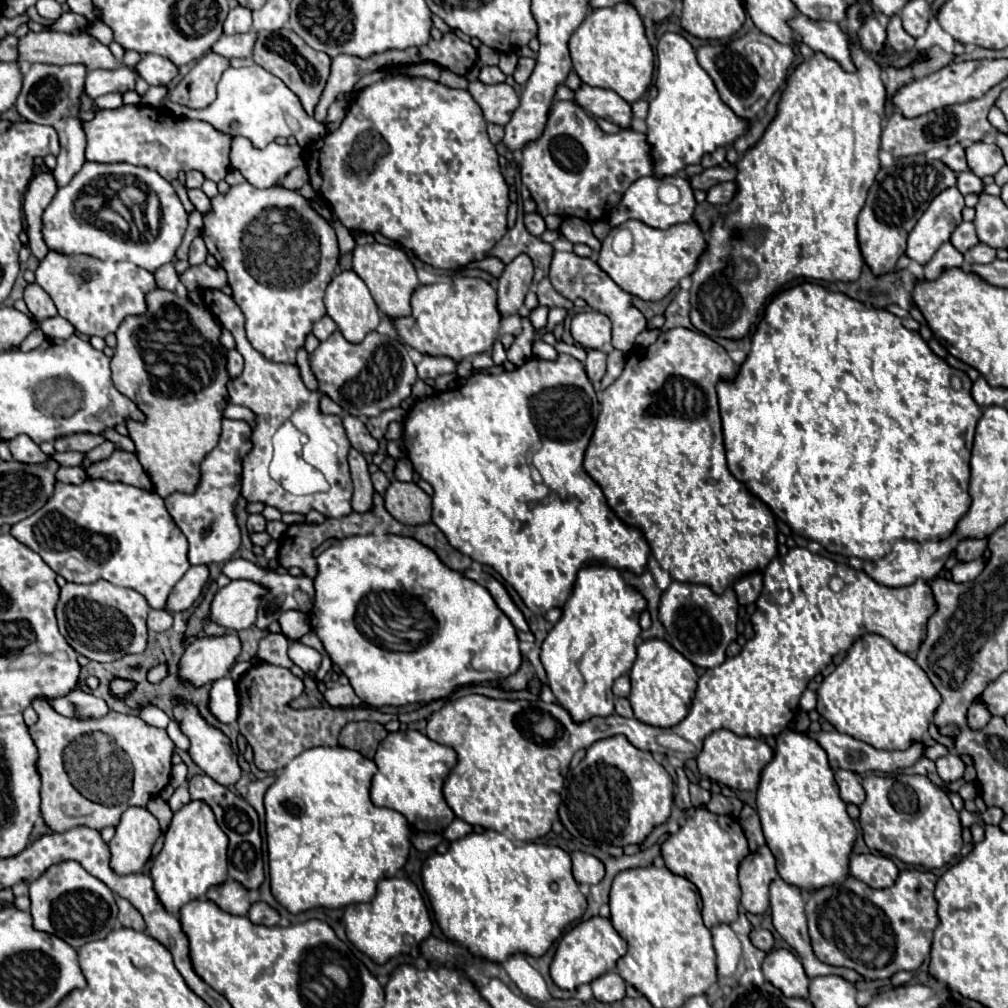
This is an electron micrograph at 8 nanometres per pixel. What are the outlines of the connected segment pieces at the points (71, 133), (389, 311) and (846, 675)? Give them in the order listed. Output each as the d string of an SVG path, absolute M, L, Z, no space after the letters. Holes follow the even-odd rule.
M34 63L30 71L24 75L24 87L20 91L20 107L28 101L32 103L32 115L22 115L28 121L40 123L40 125L52 125L58 131L62 151L58 155L58 165L52 171L54 181L58 187L64 187L76 171L84 165L84 147L86 147L86 137L80 127L80 119L76 117L78 113L78 97L84 91L84 77L86 77L86 67L84 65L44 65L44 63ZM30 95L30 97L28 97Z
M382 243L354 247L352 271L366 283L378 309L386 317L408 317L410 315L410 295L420 285L420 281L416 277L414 265L410 263L408 255L402 249L382 245Z
M870 633L866 643L856 639L844 661L824 677L818 687L816 709L840 733L876 749L896 751L922 739L940 701L940 693L914 659L900 653L888 639Z

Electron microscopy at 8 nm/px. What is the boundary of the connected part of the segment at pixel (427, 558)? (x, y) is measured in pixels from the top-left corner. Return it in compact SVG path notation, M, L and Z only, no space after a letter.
M354 535L338 541L336 545L328 547L324 553L316 557L318 573L314 577L314 607L310 611L310 625L318 639L322 641L328 657L332 663L336 663L342 673L350 679L350 685L354 687L356 695L362 699L364 705L368 707L384 707L384 705L408 705L408 703L430 703L434 699L446 699L452 691L464 685L478 685L484 681L496 681L502 677L508 677L518 671L522 655L518 647L518 637L516 629L510 623L510 619L496 607L492 595L478 585L476 581L468 579L460 571L452 571L450 567L444 567L440 563L440 557L430 549L424 547L424 543L412 539L412 537L400 537L400 535Z

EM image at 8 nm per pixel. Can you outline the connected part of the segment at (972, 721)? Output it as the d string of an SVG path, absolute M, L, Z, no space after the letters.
M974 703L974 705L970 705L968 715L966 715L966 719L968 719L968 727L970 727L972 731L980 731L980 729L984 729L984 727L988 725L990 717L992 717L992 715L988 713L986 705L982 705L982 703Z

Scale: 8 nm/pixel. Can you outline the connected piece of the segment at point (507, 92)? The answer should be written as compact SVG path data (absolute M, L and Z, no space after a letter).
M472 81L468 85L468 91L480 105L484 119L488 123L506 125L518 107L518 95L508 83L484 85L480 81Z

